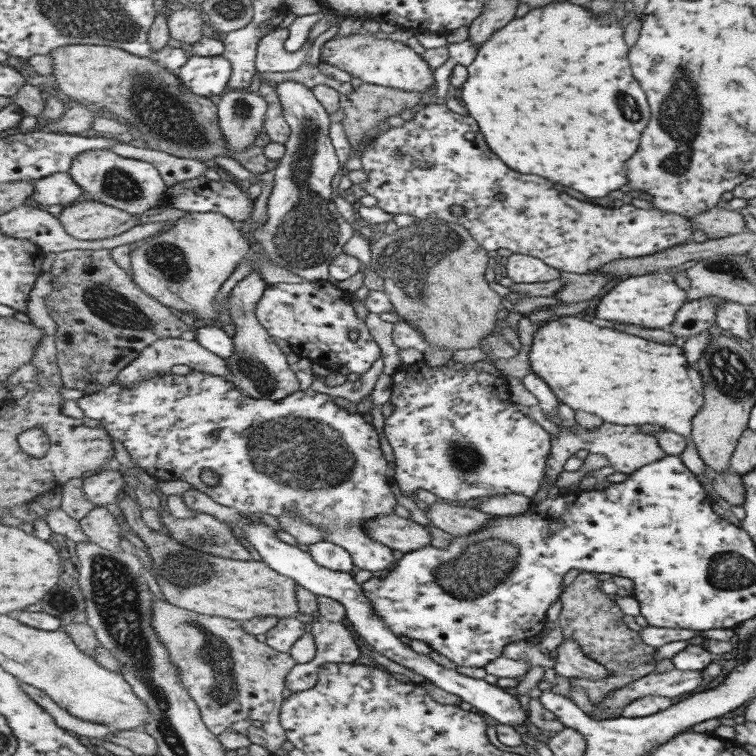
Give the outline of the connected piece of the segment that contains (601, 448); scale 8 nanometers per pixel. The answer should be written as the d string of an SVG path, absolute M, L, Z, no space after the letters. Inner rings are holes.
M559 414L549 415L548 420L554 422L559 428L557 437L552 440L551 456L549 457L549 461L547 461L546 475L549 478L549 482L552 483L563 472L565 462L575 452L579 452L579 450L588 450L589 454L603 454L609 461L610 466L624 475L628 475L647 463L655 462L664 455L663 450L657 444L657 435L643 433L635 425L621 426L611 423L601 423L595 429L585 429L585 427L581 427L577 423L573 429L567 429L567 427L563 427L563 418Z

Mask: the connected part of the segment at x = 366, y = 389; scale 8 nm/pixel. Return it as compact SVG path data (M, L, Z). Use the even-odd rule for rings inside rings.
M379 358L371 370L363 374L359 379L353 382L345 381L345 383L330 387L325 384L325 376L314 375L314 380L310 388L315 389L318 392L330 394L332 397L341 397L359 404L361 400L365 400L367 396L371 396L371 392L375 390L375 384L377 384L377 378L381 376L383 372L383 360Z

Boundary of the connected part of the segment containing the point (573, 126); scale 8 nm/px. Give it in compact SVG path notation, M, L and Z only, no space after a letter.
M559 2L559 6L545 6L543 10L531 10L525 18L513 19L511 24L497 30L493 34L493 38L487 40L478 50L477 59L467 65L468 81L461 88L465 108L473 118L479 120L478 126L483 130L482 134L487 134L486 142L490 144L495 154L498 154L499 158L502 158L503 162L506 162L513 170L519 170L523 174L539 174L539 176L551 178L553 182L571 186L571 188L579 190L583 196L592 199L603 198L609 192L618 190L620 186L627 184L627 178L625 178L625 172L623 172L623 162L627 158L631 158L633 152L637 150L641 130L649 122L650 110L648 103L645 102L645 94L641 92L635 78L631 76L631 70L629 70L629 64L627 64L629 58L627 46L621 38L623 30L619 28L619 25L613 10L609 10L607 14L601 14L601 16L591 16L579 4Z

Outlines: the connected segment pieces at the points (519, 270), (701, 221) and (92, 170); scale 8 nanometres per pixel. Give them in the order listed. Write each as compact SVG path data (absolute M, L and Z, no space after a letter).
M512 253L506 264L506 274L515 283L551 282L561 278L563 271L549 266L543 259Z
M717 206L688 219L690 230L701 230L707 239L723 238L745 230L745 221L737 210Z
M93 149L73 159L71 176L85 192L84 200L103 202L131 214L141 215L161 206L161 200L169 190L168 184L151 163L115 154L111 149Z

